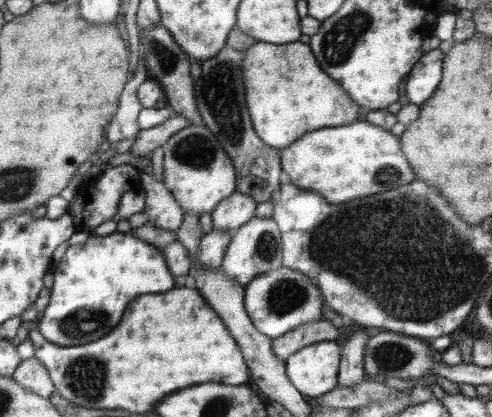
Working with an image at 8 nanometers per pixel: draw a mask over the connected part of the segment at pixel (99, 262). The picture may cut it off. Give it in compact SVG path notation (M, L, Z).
M116 230L105 236L92 232L83 244L70 245L60 263L54 268L49 289L49 302L37 329L48 342L58 343L60 346L90 344L114 330L112 326L116 326L116 322L122 320L122 314L128 308L128 302L132 302L136 296L172 290L174 288L172 278L174 276L172 276L172 272L166 264L166 258L162 256L159 247L144 242L132 232L123 233Z

